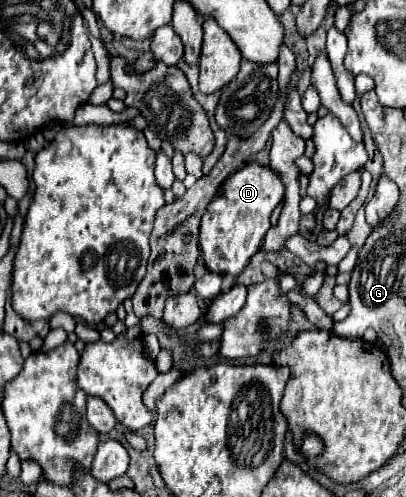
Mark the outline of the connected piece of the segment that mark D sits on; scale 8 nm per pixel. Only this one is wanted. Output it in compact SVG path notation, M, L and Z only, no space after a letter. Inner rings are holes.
M248 162L224 180L200 224L200 250L210 272L222 276L238 276L250 258L260 250L266 232L270 230L270 216L284 200L284 182L270 166Z

